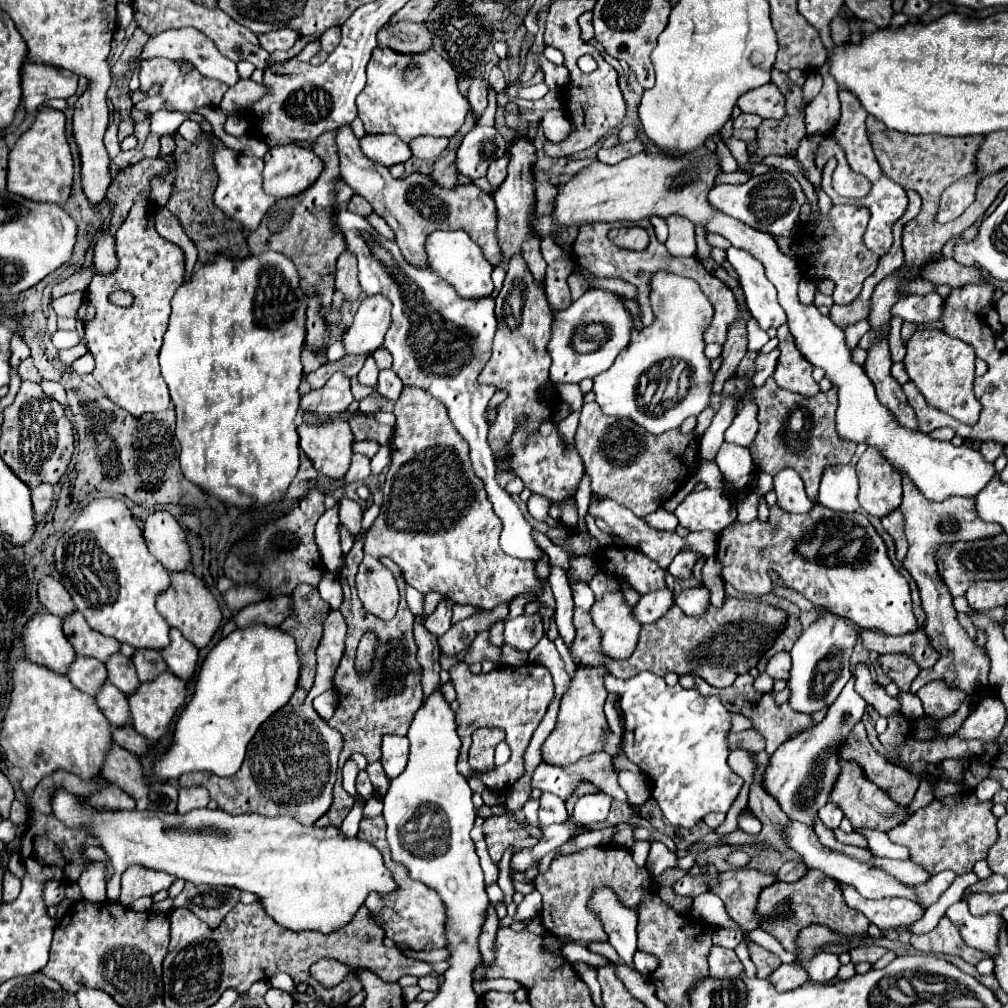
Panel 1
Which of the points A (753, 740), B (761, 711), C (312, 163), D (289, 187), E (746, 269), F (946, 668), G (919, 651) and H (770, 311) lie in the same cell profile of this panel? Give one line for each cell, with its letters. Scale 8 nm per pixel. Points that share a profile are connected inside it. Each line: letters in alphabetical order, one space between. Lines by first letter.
A
B
C D
E H
F
G

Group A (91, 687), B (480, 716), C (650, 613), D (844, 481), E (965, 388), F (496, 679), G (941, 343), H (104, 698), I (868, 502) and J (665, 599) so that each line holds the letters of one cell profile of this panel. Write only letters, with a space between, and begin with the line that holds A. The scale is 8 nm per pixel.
A
B F
C J
D
E G
H
I

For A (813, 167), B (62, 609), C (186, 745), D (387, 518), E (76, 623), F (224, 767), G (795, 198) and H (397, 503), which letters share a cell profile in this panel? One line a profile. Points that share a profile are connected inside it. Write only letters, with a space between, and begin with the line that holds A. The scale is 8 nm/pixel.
A
B
C F
D H
E
G

